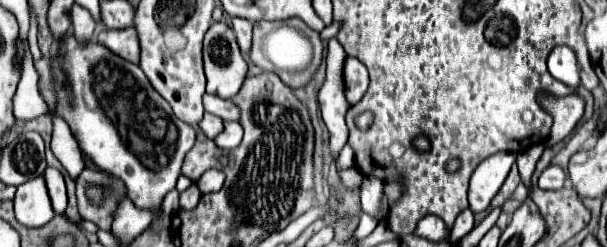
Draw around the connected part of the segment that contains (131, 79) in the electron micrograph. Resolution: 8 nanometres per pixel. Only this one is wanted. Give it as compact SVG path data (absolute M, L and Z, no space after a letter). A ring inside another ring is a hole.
M65 33L61 39L57 39L53 49L55 55L51 59L51 71L57 97L55 115L67 121L81 151L99 169L105 169L123 179L127 187L127 196L136 207L155 211L153 231L159 231L163 227L170 229L171 215L159 213L161 199L176 186L177 177L181 175L183 157L195 143L195 129L179 121L171 113L171 105L167 105L167 101L153 89L153 85L149 83L139 65L117 57L117 53L111 53L111 49L107 49L99 41L79 43L73 33Z

